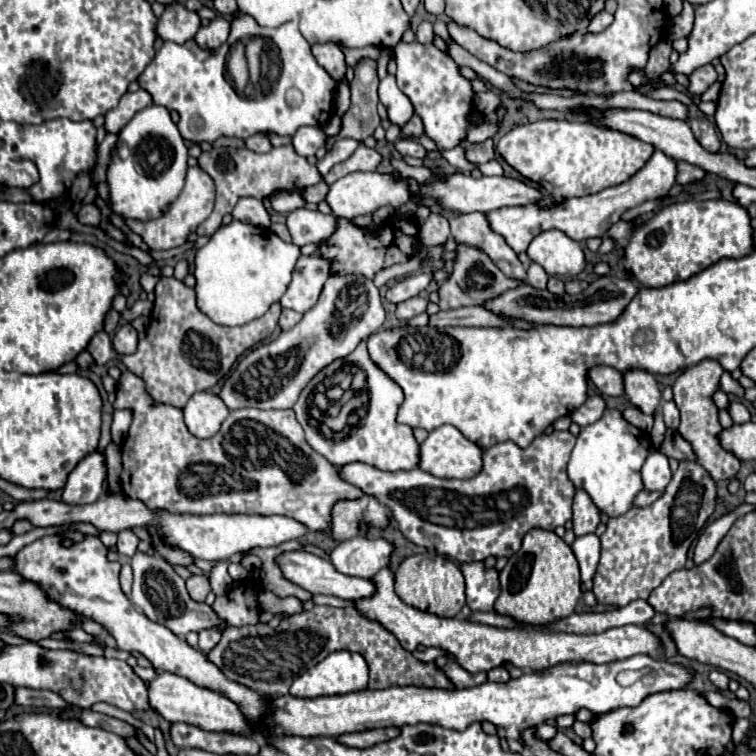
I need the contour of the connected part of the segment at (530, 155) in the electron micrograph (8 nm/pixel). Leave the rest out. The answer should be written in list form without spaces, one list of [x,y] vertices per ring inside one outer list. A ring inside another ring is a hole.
[[[542,119],[520,125],[498,141],[500,155],[520,175],[540,183],[554,197],[584,197],[628,181],[652,157],[654,147],[620,131],[602,129],[590,121]]]

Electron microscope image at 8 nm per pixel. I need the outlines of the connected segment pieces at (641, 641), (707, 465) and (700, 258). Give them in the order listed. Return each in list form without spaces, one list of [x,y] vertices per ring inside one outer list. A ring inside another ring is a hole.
[[[382,569],[372,579],[376,583],[376,595],[370,599],[356,601],[358,611],[364,617],[384,625],[406,651],[414,651],[420,645],[442,649],[450,653],[456,659],[456,663],[460,663],[460,667],[464,667],[464,671],[468,673],[492,671],[496,667],[504,667],[504,663],[512,663],[518,669],[544,671],[544,667],[556,667],[556,663],[610,663],[616,659],[628,659],[638,653],[662,659],[658,639],[642,625],[614,627],[594,635],[570,635],[534,629],[500,629],[482,623],[472,623],[468,619],[436,617],[428,611],[420,611],[416,607],[406,605],[394,591],[392,569]]]
[[[702,359],[700,363],[696,363],[696,367],[688,367],[684,369],[678,377],[676,383],[672,385],[674,389],[674,403],[680,409],[680,427],[678,433],[688,439],[698,455],[698,463],[716,479],[732,479],[736,477],[738,469],[740,469],[740,461],[724,451],[716,439],[716,433],[722,429],[718,423],[718,407],[712,403],[712,393],[718,391],[718,381],[720,375],[724,373],[724,369],[720,367],[720,363],[716,363],[716,359]]]
[[[710,199],[710,201],[684,201],[684,203],[672,203],[662,207],[652,219],[636,227],[630,235],[628,245],[624,247],[624,255],[620,257],[624,269],[632,275],[634,281],[638,281],[642,287],[664,287],[674,281],[684,281],[706,267],[714,265],[720,259],[740,259],[750,253],[752,247],[752,227],[750,227],[750,215],[744,207],[740,207],[734,201],[724,199]]]

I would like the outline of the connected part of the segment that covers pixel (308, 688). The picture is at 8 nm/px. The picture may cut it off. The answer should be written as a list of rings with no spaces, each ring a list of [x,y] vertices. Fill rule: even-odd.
[[[334,651],[302,673],[290,687],[294,697],[320,697],[362,691],[368,683],[368,665],[360,653]]]

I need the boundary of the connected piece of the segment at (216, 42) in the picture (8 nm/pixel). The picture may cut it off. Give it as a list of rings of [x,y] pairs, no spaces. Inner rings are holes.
[[[214,17],[206,27],[200,27],[200,31],[196,33],[194,41],[202,47],[202,49],[216,49],[220,47],[230,33],[230,23],[224,17]]]

